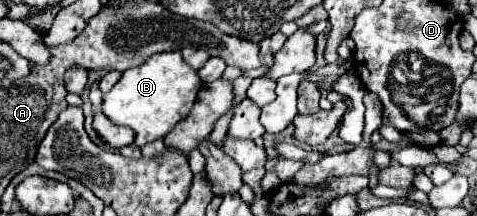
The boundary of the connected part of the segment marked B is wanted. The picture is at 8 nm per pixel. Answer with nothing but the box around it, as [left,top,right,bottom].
[102,51,202,147]

